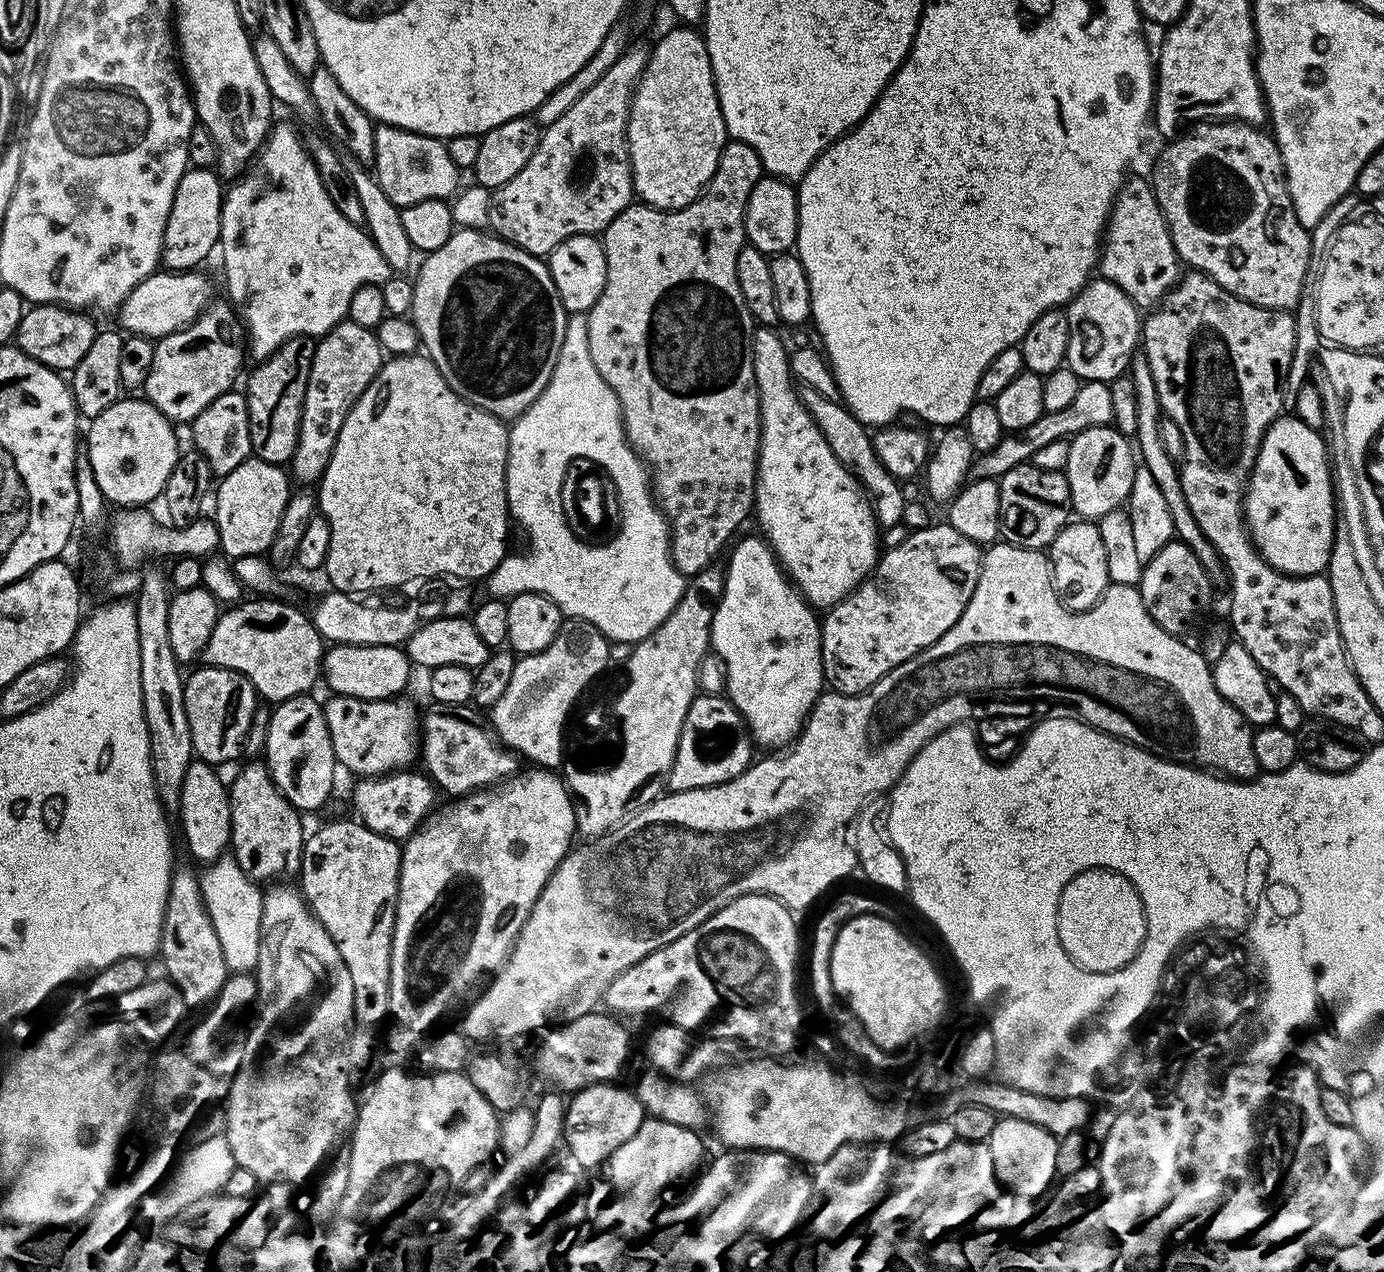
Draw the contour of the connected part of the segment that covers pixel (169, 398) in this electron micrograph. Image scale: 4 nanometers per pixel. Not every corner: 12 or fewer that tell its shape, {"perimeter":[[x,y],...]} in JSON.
{"perimeter":[[231,303],[155,341],[142,392],[187,425],[229,391],[246,333]]}

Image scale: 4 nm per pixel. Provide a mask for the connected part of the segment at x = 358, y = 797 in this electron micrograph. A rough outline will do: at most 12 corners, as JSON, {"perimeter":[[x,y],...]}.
{"perimeter":[[422,773],[357,779],[355,819],[403,842],[433,811]]}

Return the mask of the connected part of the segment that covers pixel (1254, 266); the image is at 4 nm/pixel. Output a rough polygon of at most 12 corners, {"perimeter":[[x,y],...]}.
{"perimeter":[[1201,121],[1150,175],[1189,269],[1293,311],[1312,262],[1284,170]]}

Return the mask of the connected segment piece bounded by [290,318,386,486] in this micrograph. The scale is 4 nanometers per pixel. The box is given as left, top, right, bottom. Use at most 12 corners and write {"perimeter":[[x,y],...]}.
{"perimeter":[[345,318],[316,340],[290,476],[324,475],[342,422],[384,365]]}

